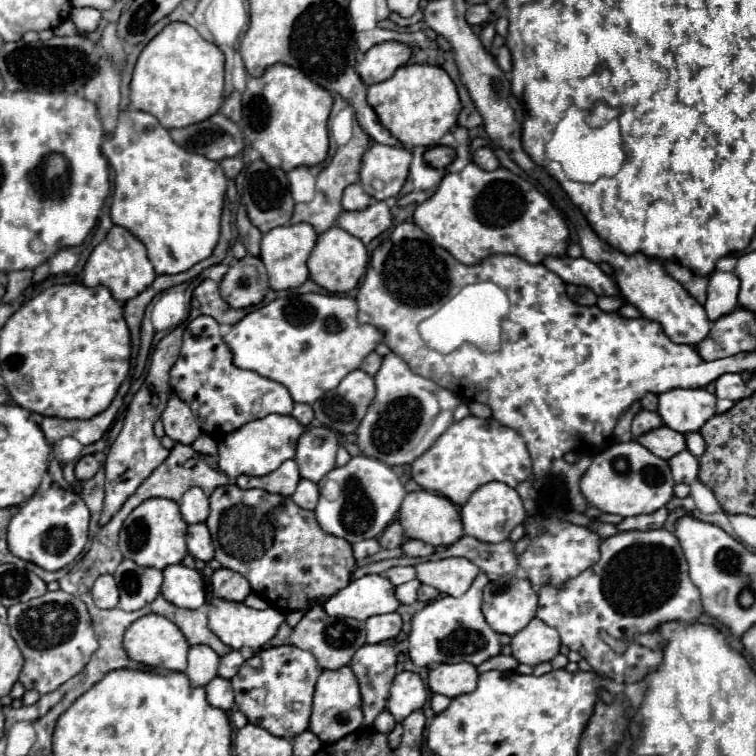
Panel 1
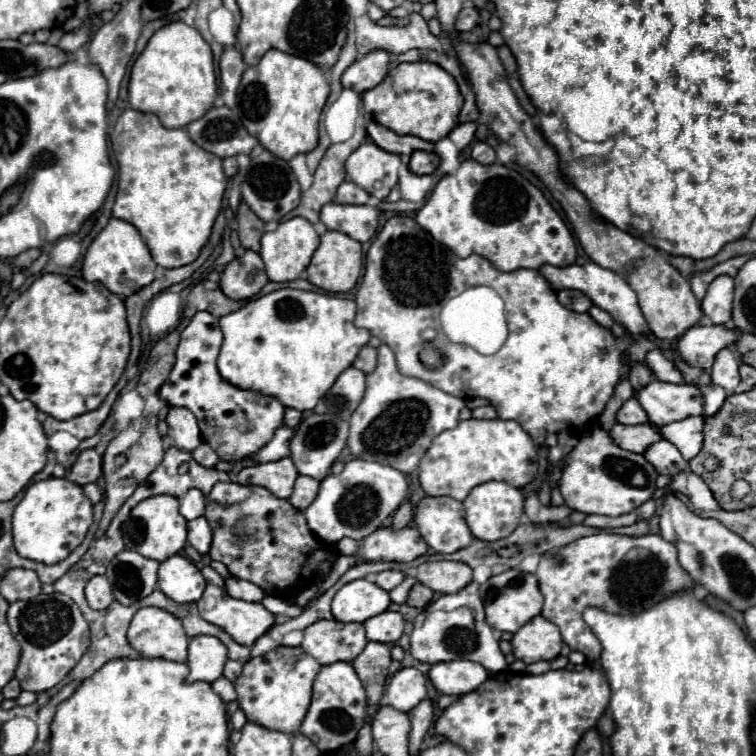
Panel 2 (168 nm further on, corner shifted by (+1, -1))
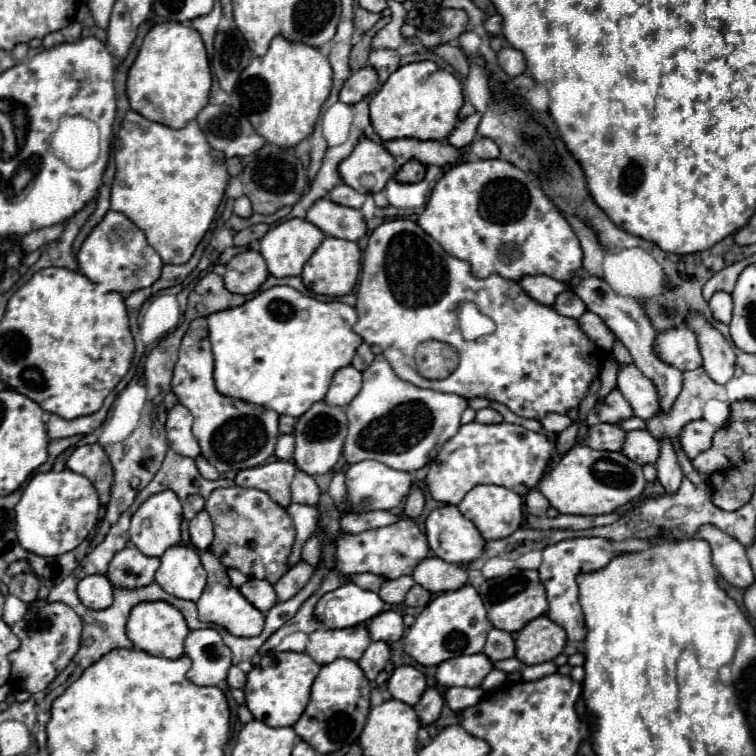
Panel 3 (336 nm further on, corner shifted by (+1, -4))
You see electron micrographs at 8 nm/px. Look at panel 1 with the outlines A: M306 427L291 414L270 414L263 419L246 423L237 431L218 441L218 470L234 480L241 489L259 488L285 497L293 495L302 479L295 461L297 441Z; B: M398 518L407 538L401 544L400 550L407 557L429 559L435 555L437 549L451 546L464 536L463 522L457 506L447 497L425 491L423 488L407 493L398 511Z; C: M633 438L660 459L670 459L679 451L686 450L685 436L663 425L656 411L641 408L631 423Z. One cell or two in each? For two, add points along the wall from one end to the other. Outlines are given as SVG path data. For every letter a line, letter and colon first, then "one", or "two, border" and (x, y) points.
A: two, border (291, 460), (285, 460), (266, 474), (258, 476), (240, 474), (234, 480)
B: two, border (407, 539), (417, 538), (431, 544), (436, 549)
C: two, border (662, 425), (647, 430), (633, 437)

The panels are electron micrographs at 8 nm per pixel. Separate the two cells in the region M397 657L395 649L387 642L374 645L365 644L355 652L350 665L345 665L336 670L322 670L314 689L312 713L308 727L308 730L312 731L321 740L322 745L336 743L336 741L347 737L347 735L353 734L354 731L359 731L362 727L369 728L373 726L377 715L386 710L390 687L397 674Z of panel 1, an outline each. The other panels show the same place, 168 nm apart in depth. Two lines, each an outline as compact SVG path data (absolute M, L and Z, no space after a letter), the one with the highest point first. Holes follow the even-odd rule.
M381 642L374 645L363 645L351 659L350 666L353 668L354 675L360 686L364 728L372 727L377 715L386 710L390 687L397 674L397 657L397 653L395 653L395 649L391 644Z
M345 665L336 670L322 670L314 689L308 730L317 735L322 745L336 743L359 731L364 726L363 720L360 686L353 668Z

